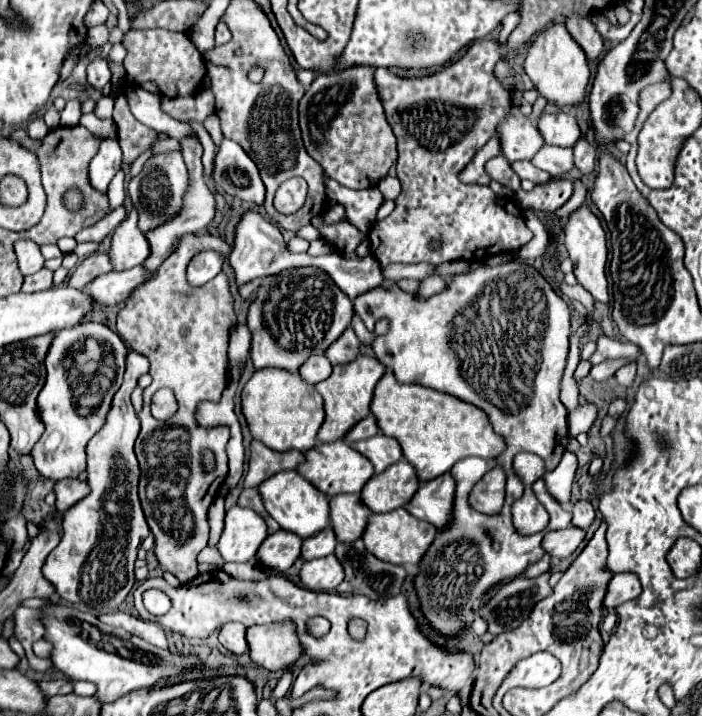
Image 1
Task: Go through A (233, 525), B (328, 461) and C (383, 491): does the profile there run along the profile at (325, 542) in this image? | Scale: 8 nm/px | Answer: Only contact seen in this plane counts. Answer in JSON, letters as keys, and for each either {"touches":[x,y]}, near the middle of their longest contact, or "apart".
{"A":"apart","B":"apart","C":"apart"}

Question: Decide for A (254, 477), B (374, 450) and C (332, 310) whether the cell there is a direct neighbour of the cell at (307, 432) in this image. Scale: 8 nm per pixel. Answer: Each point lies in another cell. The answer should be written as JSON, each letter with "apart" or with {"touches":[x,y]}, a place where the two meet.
{"A":{"touches":[265,445]},"B":"apart","C":{"touches":[279,368]}}

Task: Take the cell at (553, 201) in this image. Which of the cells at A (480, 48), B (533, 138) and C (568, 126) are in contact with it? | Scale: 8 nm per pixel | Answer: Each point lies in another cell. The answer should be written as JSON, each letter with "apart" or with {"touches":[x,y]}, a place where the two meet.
{"A":{"touches":[517,203]},"B":"apart","C":"apart"}

